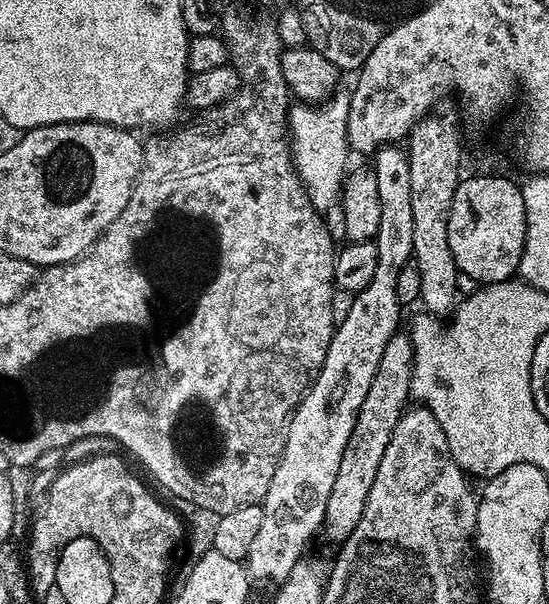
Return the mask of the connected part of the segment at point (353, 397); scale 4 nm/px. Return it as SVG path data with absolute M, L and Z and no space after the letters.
M397 146L378 148L372 157L374 160L371 161L371 167L375 174L375 183L379 185L379 206L383 206L375 241L379 263L375 265L375 275L372 276L371 283L350 299L347 314L333 329L331 346L327 346L327 358L323 358L319 374L313 379L313 385L305 391L305 397L298 402L297 409L289 417L283 454L275 466L275 475L271 477L271 486L267 486L265 499L260 503L263 523L259 525L259 535L252 542L247 557L249 575L254 581L285 580L287 574L291 574L294 566L306 555L305 547L308 546L309 539L316 532L318 535L322 531L327 498L331 498L331 486L335 486L335 474L339 474L343 449L347 446L347 438L351 438L355 418L359 418L359 406L363 406L363 398L367 398L367 390L371 387L371 378L375 378L375 370L379 370L379 358L383 358L383 349L402 327L403 305L399 302L399 294L395 294L395 285L399 279L399 270L403 270L403 266L407 266L413 259L415 221L411 215L409 157L399 149Z

